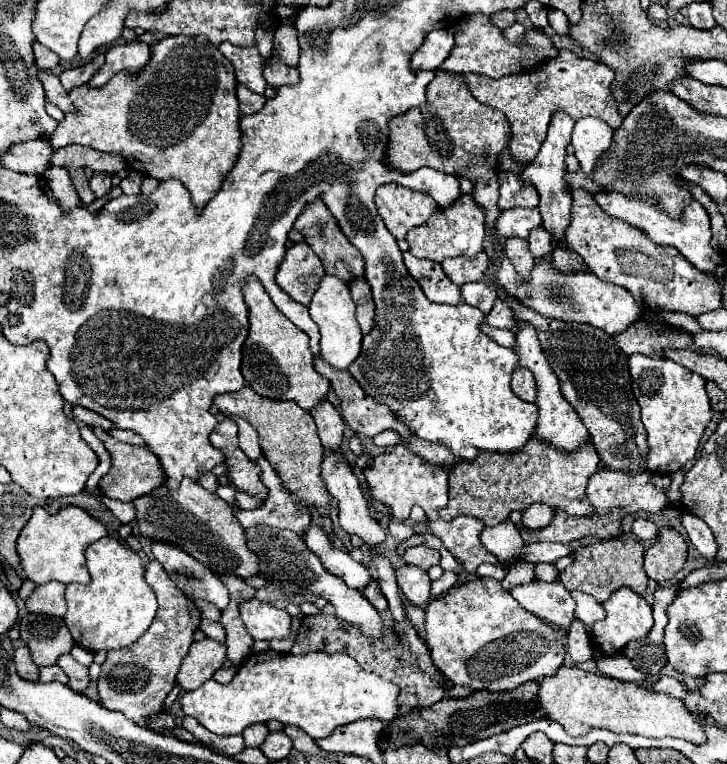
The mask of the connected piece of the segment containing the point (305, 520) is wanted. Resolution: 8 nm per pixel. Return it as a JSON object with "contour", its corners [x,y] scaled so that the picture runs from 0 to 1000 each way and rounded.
{"contour":[[[358,598],[352,606],[359,613],[358,624],[370,640],[370,651],[365,656],[365,664],[356,664],[351,669],[327,668],[323,675],[329,685],[336,692],[352,688],[381,690],[400,692],[414,700],[425,687],[425,671],[414,669],[411,653],[403,653],[392,637],[384,637],[387,630],[365,598]]]}

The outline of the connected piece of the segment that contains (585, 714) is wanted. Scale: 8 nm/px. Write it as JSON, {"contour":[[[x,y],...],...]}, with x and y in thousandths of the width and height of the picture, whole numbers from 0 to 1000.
{"contour":[[[774,870],[761,886],[750,886],[744,891],[741,918],[752,938],[772,946],[783,962],[805,962],[813,952],[832,952],[843,959],[868,959],[898,967],[931,965],[950,973],[970,973],[967,954],[934,915],[843,886],[827,886],[796,873]]]}

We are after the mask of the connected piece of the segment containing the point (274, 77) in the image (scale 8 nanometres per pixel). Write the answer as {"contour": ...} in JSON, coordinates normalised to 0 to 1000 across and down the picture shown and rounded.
{"contour":[[[378,72],[373,75],[370,85],[362,90],[362,101],[367,103],[370,114],[387,114],[387,111],[409,111],[411,109],[411,93],[406,88],[389,85]]]}

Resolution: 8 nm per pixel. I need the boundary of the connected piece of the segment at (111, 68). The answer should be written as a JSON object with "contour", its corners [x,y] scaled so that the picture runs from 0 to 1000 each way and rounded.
{"contour":[[[180,54],[171,59],[154,60],[147,72],[144,72],[144,82],[136,90],[125,106],[120,109],[122,114],[138,115],[158,98],[158,96],[177,96],[177,98],[188,98],[188,93],[194,93],[194,88],[208,77],[208,62],[202,56],[194,54]]]}

